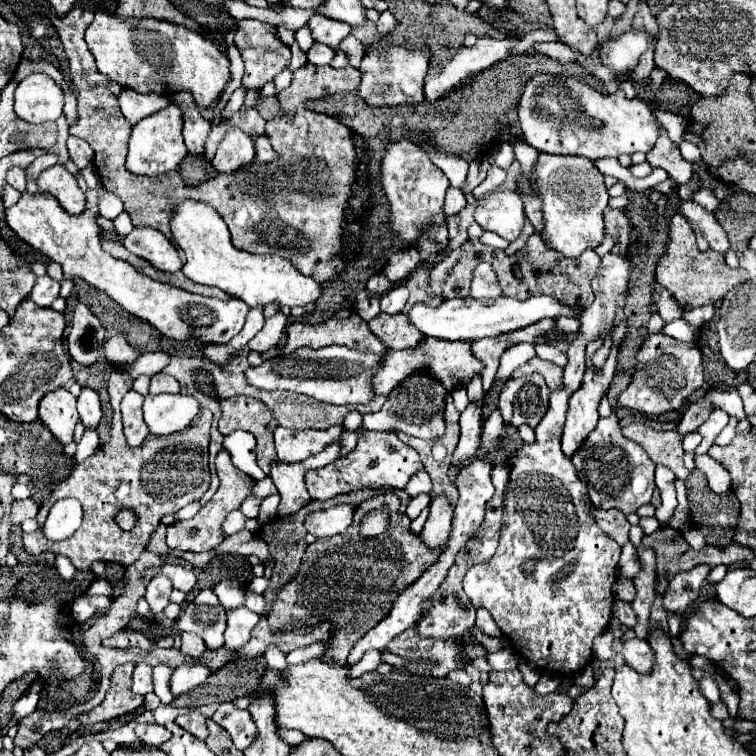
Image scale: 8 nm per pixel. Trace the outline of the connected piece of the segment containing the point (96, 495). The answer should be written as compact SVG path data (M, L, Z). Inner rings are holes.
M126 370L112 372L108 380L108 394L113 410L110 442L98 448L84 462L80 462L66 480L56 484L48 504L42 504L36 516L38 530L32 534L24 534L26 552L40 554L50 550L54 554L64 554L72 560L72 564L78 570L90 570L92 562L96 560L118 562L122 566L134 564L134 560L138 560L138 556L146 550L150 536L158 528L160 520L166 514L174 514L186 504L200 500L208 490L210 486L208 442L210 442L212 412L200 408L200 416L196 416L194 422L188 428L180 430L178 434L170 434L170 436L148 434L142 446L130 448L126 444L123 424L120 420L120 400L130 388L132 388L132 378ZM66 496L80 500L84 508L84 520L82 526L70 538L52 544L50 540L46 540L42 526L46 522L50 506L54 506L54 502ZM122 506L134 510L138 515L138 524L130 532L120 530L118 524L114 522L114 516Z

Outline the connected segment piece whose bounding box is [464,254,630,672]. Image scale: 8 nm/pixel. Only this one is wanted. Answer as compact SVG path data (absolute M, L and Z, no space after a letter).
M608 254L602 258L598 268L598 276L592 280L594 302L582 312L580 322L582 328L578 338L568 344L568 364L564 368L564 388L560 392L552 392L550 408L542 422L536 426L536 442L524 444L512 460L510 482L504 492L504 516L502 516L502 532L500 544L494 558L486 564L476 564L464 576L464 592L474 604L474 608L486 608L494 622L500 626L504 634L512 638L512 644L524 660L534 662L538 668L546 668L550 672L578 672L586 668L592 660L592 640L602 634L612 616L612 584L616 582L616 568L620 560L622 548L616 540L610 540L606 532L602 532L590 516L590 498L586 486L576 474L572 462L560 450L562 426L568 412L568 398L582 384L582 376L586 372L586 346L590 340L600 338L604 330L612 328L616 314L616 296L626 290L630 280L630 260L628 256Z

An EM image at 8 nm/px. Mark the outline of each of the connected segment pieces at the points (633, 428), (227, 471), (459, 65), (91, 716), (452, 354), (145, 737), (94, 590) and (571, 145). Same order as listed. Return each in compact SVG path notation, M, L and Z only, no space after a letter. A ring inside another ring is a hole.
M632 423L622 428L622 434L628 440L640 444L650 456L650 460L654 460L656 464L668 466L676 474L676 478L686 480L688 470L682 462L682 456L684 456L682 440L678 438L676 432L658 432L642 423Z
M228 450L218 452L218 456L216 456L216 472L218 472L218 478L220 478L220 488L214 494L214 498L210 502L206 502L192 520L184 520L184 522L168 526L168 546L170 548L188 550L188 552L208 552L208 550L216 548L224 540L220 526L222 526L222 522L226 520L226 516L232 510L240 508L242 500L250 494L250 488L252 488L254 480L232 464ZM190 530L196 530L196 534L190 534Z
M480 38L472 48L460 48L456 56L442 68L429 67L426 74L426 100L436 102L440 100L448 90L459 86L470 74L478 74L492 64L508 58L510 48L520 38Z
M128 662L128 664L120 666L118 670L114 670L110 692L106 694L106 698L100 706L78 716L78 720L82 724L88 726L88 724L104 722L104 720L112 720L112 718L128 714L144 704L144 696L134 696L134 692L130 692L130 680L132 680L134 666L136 666L134 662L132 664Z
M424 338L422 344L416 348L406 350L388 350L386 360L380 364L376 376L374 376L374 392L380 396L388 396L406 376L412 376L414 372L426 372L434 376L440 384L446 384L446 392L450 394L454 388L468 384L474 376L482 374L482 362L470 352L470 342L450 342L450 340L432 340Z
M138 724L136 734L144 744L150 744L150 746L160 746L162 742L170 740L170 732L158 724Z
M94 580L92 584L90 584L90 588L86 590L86 594L88 596L108 596L108 598L112 598L112 586L108 584L108 580Z
M538 74L534 76L518 104L520 126L524 140L546 154L572 154L586 156L590 160L620 154L644 152L658 140L658 122L652 110L642 100L628 100L622 90L612 96L604 96L576 78Z

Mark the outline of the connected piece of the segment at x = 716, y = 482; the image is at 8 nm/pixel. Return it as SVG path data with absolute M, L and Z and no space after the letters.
M708 454L696 456L694 462L696 462L696 468L706 474L708 486L710 486L712 492L724 494L724 492L730 490L730 474L726 472L726 468L722 468L722 464L712 460Z

